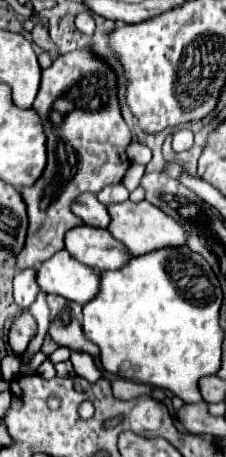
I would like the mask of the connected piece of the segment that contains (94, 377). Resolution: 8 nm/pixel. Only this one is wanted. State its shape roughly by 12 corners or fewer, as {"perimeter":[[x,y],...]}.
{"perimeter":[[71,351],[79,377],[95,383],[101,379],[93,357]]}

